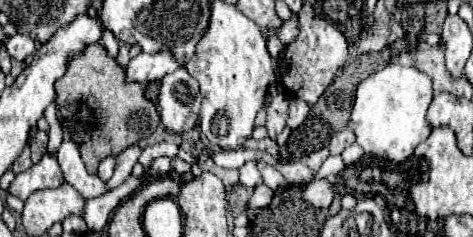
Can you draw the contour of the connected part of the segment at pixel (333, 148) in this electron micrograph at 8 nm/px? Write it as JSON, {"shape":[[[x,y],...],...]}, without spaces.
{"shape":[[[344,128],[342,132],[338,132],[338,134],[334,134],[332,136],[332,140],[330,140],[330,154],[342,154],[342,150],[344,148],[348,148],[350,144],[354,144],[354,132],[350,130],[350,128]]]}

